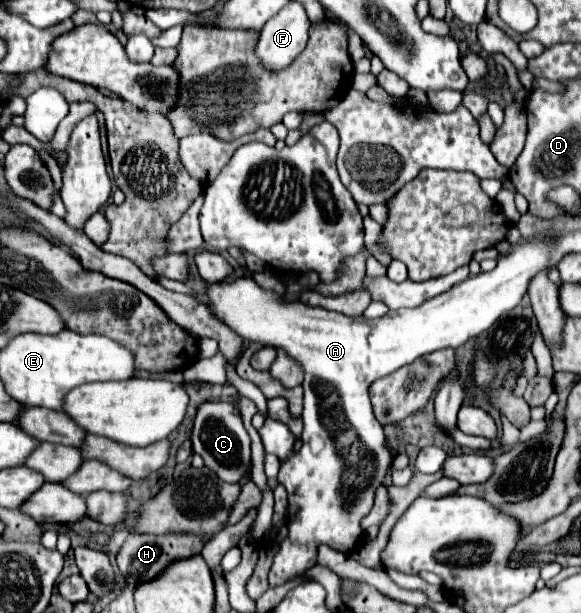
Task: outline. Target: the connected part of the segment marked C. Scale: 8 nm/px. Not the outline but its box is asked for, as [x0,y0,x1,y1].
[191,400,251,484]

